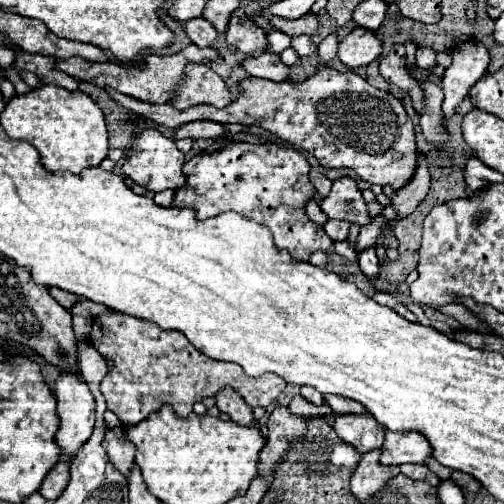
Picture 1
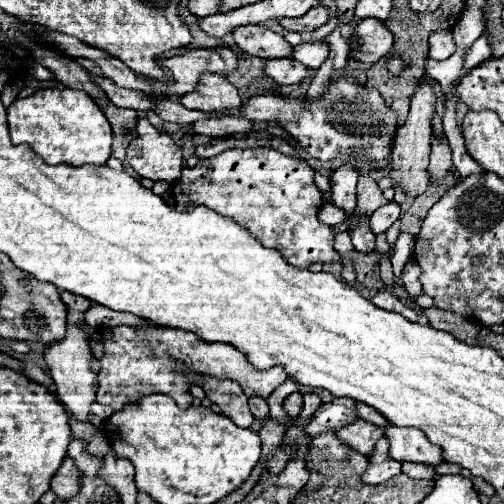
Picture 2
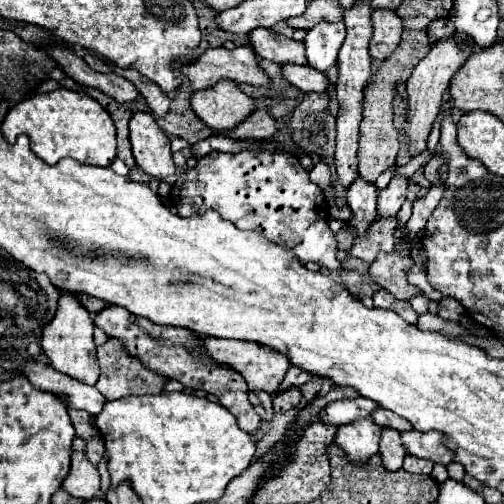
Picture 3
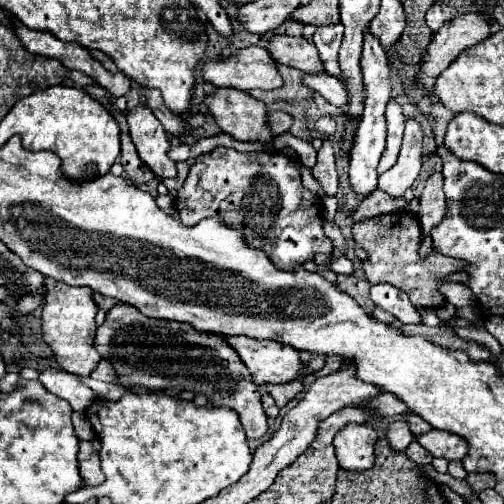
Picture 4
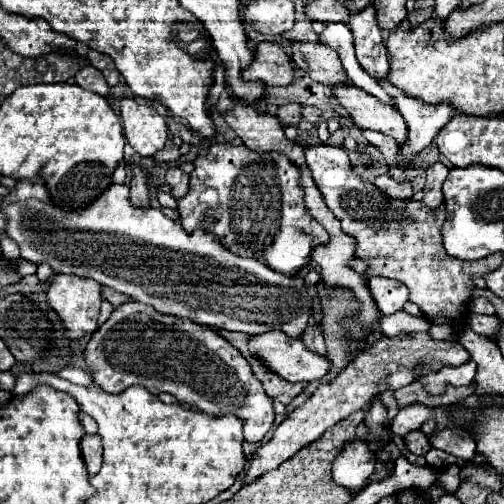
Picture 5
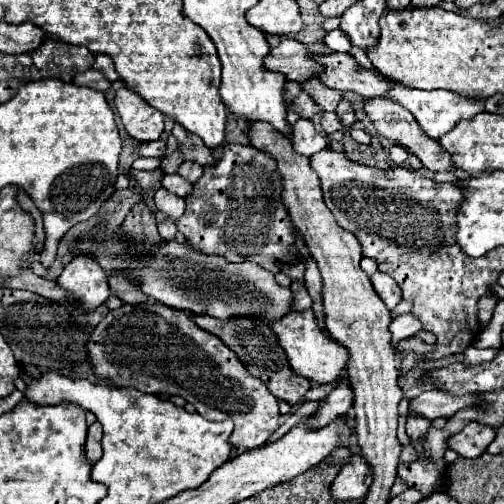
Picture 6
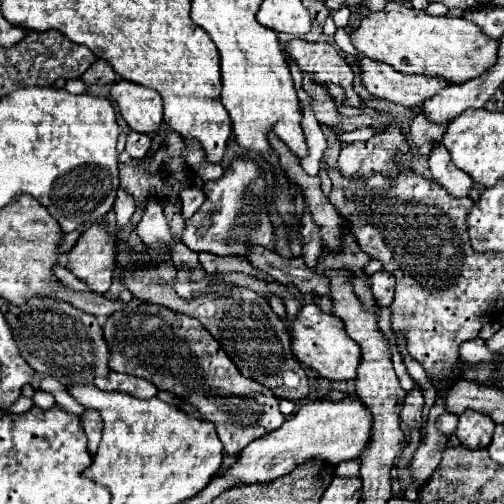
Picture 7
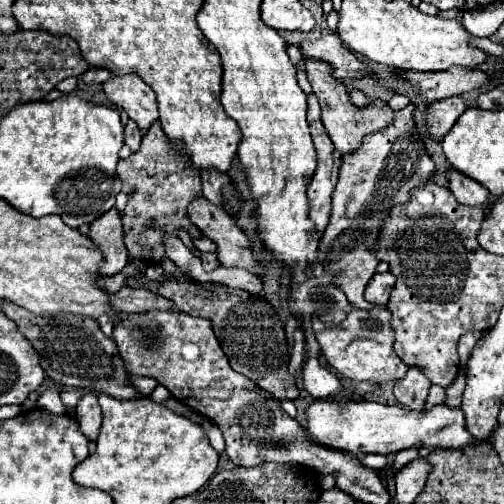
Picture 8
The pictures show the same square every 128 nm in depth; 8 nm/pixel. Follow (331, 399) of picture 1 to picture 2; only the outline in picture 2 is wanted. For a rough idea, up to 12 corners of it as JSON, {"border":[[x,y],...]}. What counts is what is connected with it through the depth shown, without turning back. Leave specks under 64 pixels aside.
{"border":[[358,406],[362,420],[374,422],[376,426],[390,428],[388,418],[384,418],[376,408]]}

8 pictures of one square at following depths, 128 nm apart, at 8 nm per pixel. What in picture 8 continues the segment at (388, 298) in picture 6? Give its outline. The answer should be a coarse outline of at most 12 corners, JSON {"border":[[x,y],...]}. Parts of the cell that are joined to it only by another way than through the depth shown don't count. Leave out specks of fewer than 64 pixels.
{"border":[[374,274],[364,296],[368,302],[386,306],[394,276]]}

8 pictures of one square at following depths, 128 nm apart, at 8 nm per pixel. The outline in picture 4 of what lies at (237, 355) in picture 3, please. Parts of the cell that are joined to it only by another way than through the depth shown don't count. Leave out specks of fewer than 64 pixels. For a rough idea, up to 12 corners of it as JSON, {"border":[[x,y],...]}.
{"border":[[230,336],[256,384],[304,376],[296,348]]}

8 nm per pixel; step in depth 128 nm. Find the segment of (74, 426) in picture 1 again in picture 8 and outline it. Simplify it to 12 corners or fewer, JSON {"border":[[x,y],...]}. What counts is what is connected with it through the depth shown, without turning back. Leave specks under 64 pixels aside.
{"border":[[112,208],[90,224],[102,248],[102,276],[118,274],[128,262],[122,214]]}

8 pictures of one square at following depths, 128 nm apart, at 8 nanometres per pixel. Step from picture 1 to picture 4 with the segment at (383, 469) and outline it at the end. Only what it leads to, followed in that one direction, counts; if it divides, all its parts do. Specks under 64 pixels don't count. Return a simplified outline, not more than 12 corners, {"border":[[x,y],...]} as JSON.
{"border":[[406,420],[388,426],[388,442],[394,450],[406,450],[412,432]]}

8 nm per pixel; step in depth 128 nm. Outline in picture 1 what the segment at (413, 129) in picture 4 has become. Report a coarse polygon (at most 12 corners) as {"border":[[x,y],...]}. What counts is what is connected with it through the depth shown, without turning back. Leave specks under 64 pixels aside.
{"border":[[384,214],[360,228],[356,250],[376,244],[390,220]]}

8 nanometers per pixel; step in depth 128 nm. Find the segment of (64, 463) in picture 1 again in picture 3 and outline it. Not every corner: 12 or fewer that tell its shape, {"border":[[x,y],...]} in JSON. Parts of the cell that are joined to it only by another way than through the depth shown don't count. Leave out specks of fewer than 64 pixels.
{"border":[[84,452],[72,454],[62,488],[90,500],[100,490],[100,472]]}

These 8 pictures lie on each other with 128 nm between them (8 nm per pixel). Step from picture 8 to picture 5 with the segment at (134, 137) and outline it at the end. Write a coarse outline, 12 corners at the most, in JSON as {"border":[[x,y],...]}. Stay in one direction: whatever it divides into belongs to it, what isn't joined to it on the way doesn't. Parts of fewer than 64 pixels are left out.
{"border":[[172,144],[152,156],[154,162],[172,162],[180,158],[180,150]]}

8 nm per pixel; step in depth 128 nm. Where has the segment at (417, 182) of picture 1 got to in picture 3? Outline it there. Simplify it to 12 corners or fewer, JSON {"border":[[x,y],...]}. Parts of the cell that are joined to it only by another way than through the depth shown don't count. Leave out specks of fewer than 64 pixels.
{"border":[[446,36],[416,64],[408,88],[410,154],[426,148],[454,72],[474,44]]}

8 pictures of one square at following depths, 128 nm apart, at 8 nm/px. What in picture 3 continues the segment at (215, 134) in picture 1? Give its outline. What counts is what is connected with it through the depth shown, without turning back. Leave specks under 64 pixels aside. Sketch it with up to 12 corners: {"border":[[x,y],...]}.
{"border":[[256,110],[236,130],[236,140],[268,140],[276,132],[274,116]]}

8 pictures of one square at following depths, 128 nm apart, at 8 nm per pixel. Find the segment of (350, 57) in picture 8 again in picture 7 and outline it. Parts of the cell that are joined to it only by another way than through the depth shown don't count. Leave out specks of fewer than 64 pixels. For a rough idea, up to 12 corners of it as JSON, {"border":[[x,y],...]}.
{"border":[[290,40],[290,56],[320,82],[338,82],[346,102],[360,106],[352,90],[352,66],[328,42]]}

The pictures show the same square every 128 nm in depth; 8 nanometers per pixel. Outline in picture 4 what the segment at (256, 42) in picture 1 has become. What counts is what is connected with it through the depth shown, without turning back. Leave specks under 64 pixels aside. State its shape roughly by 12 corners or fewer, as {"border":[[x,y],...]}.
{"border":[[274,36],[278,64],[324,74],[316,46],[302,36]]}

